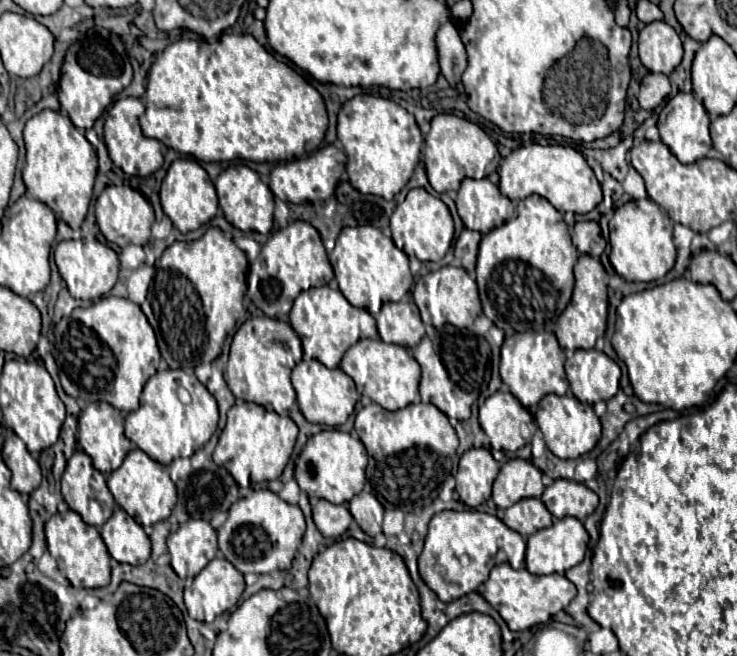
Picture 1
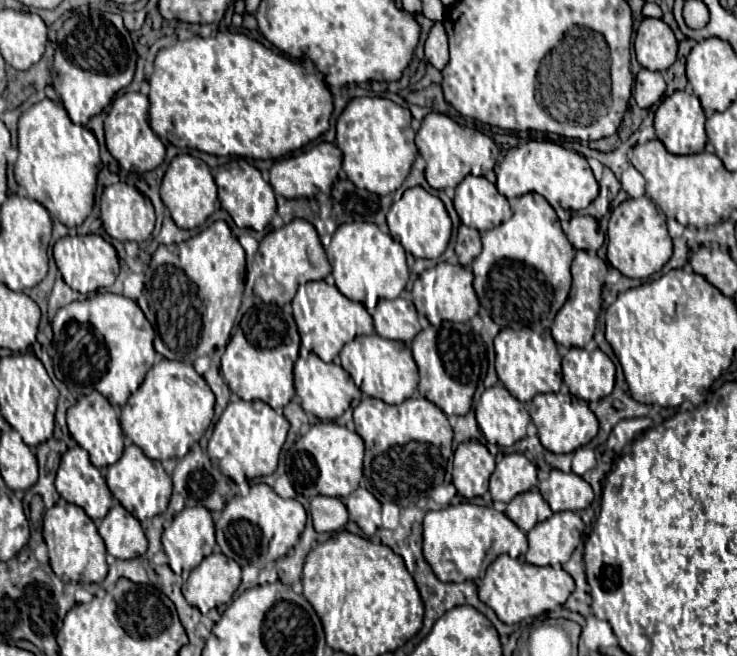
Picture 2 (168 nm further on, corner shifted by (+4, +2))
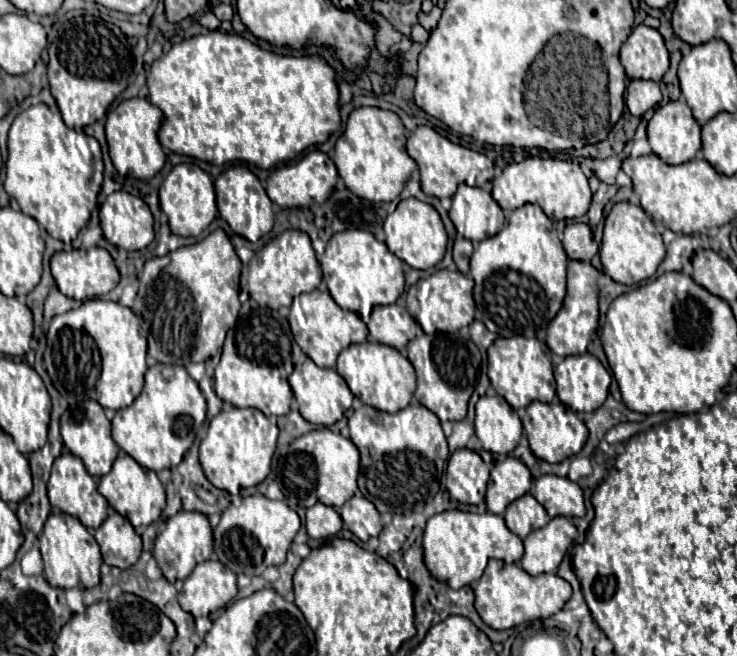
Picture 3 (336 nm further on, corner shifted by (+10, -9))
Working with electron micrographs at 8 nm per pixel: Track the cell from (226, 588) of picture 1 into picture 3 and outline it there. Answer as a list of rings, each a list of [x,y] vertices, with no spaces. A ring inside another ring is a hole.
[[[218,560],[200,562],[178,591],[180,606],[194,618],[224,608],[236,594],[236,574]]]

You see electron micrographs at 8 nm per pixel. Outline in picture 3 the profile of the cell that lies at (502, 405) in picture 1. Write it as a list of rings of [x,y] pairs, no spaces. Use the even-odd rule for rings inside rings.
[[[480,396],[476,402],[476,436],[484,450],[508,454],[522,438],[522,422],[502,396]]]

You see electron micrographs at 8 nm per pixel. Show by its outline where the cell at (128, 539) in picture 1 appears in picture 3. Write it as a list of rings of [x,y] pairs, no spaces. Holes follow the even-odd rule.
[[[110,512],[110,516],[102,522],[94,536],[108,566],[126,570],[136,564],[142,552],[140,536],[134,532],[132,524],[118,512]]]

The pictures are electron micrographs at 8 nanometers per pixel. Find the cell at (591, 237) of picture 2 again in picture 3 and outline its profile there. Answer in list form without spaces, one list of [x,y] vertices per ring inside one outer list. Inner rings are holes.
[[[570,224],[564,228],[562,238],[564,250],[570,260],[590,262],[592,256],[598,252],[598,244],[592,238],[592,230],[588,224]]]

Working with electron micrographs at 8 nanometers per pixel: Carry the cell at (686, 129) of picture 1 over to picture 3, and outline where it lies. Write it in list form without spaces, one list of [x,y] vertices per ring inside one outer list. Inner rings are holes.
[[[686,102],[660,106],[648,122],[648,142],[666,164],[684,164],[700,150],[700,126]]]

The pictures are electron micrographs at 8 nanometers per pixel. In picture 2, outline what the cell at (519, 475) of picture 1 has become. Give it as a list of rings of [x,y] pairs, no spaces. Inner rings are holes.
[[[522,453],[504,455],[496,463],[496,471],[489,480],[489,492],[494,501],[508,503],[518,493],[534,489],[538,483],[536,467]]]

